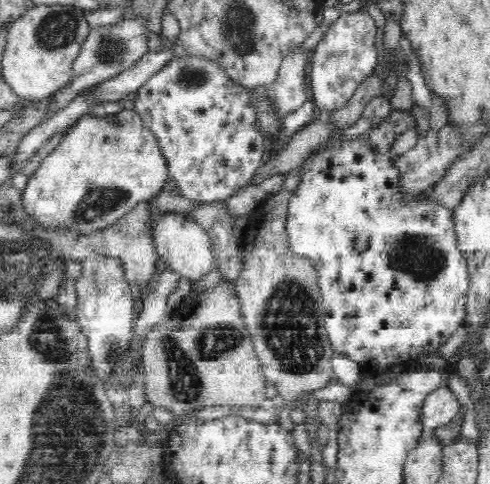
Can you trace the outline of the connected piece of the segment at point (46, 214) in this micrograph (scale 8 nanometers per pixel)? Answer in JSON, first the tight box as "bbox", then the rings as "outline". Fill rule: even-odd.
{"bbox":[22,109,170,234],"outline":[[[123,109],[101,117],[88,115],[67,130],[59,144],[29,177],[22,191],[22,209],[35,226],[40,224],[46,228],[67,228],[76,234],[92,234],[110,228],[140,202],[154,198],[166,181],[170,181],[166,159],[153,132],[144,126],[136,111]]]}

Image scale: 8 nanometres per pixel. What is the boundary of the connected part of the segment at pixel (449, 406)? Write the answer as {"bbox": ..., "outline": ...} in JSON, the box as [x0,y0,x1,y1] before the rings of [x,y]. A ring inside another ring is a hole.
{"bbox":[420,386,461,432],"outline":[[[448,386],[430,392],[420,407],[421,422],[425,431],[432,432],[455,420],[461,413],[460,402]]]}

